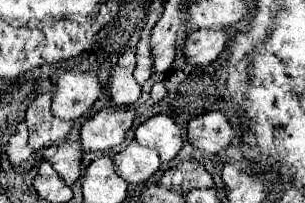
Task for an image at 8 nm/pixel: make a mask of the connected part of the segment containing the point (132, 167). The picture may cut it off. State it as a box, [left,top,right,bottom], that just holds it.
[113,140,159,184]

